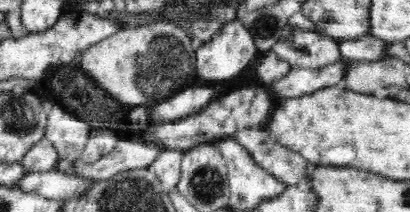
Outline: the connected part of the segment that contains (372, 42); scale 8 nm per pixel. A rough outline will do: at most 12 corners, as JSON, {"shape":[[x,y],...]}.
{"shape":[[371,34],[337,41],[341,56],[351,61],[382,60],[389,45]]}

